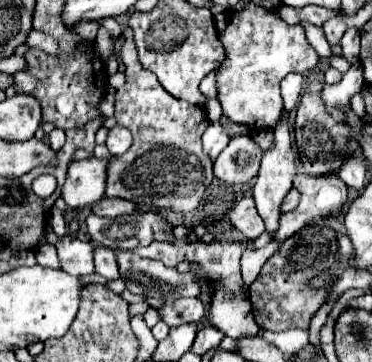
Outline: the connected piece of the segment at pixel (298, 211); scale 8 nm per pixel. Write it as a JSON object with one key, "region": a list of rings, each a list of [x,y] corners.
{"region":[[[296,175],[294,187],[302,193],[300,205],[290,213],[280,215],[280,227],[272,233],[274,241],[284,241],[304,225],[340,211],[348,201],[348,187],[336,175]]]}

